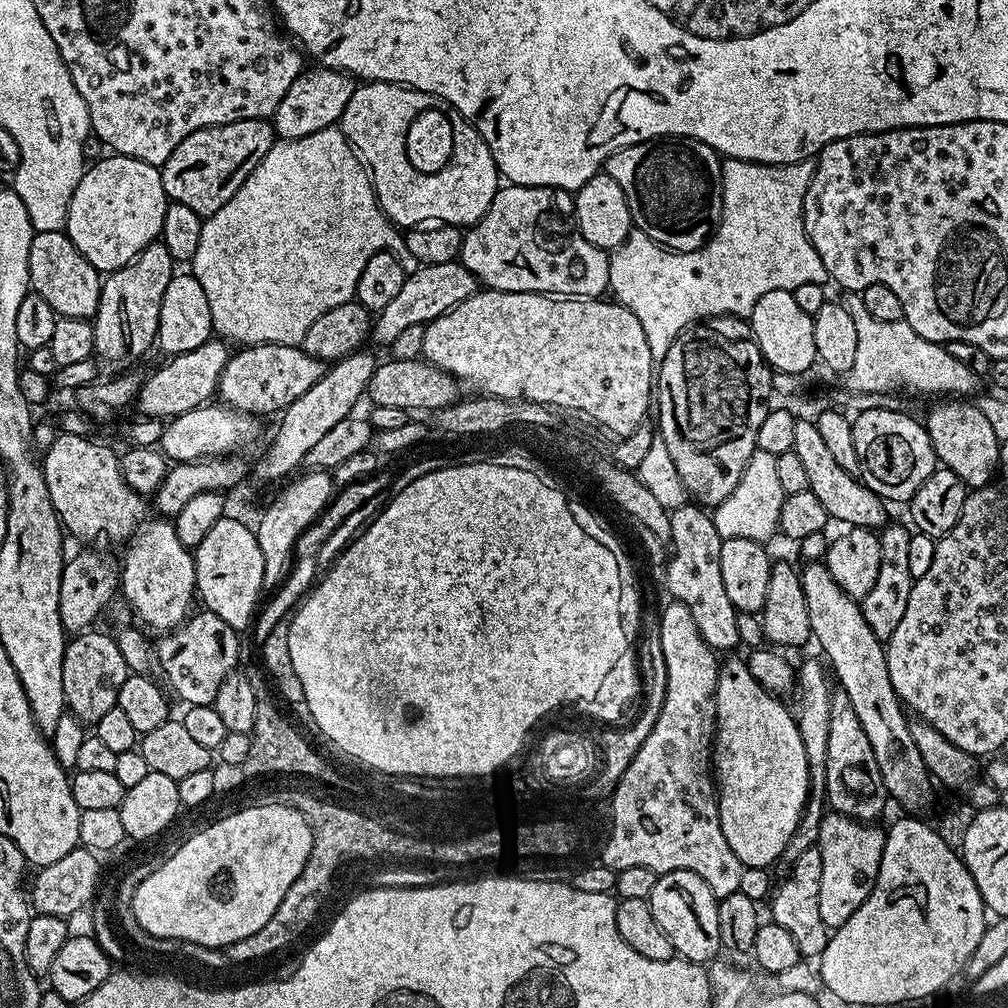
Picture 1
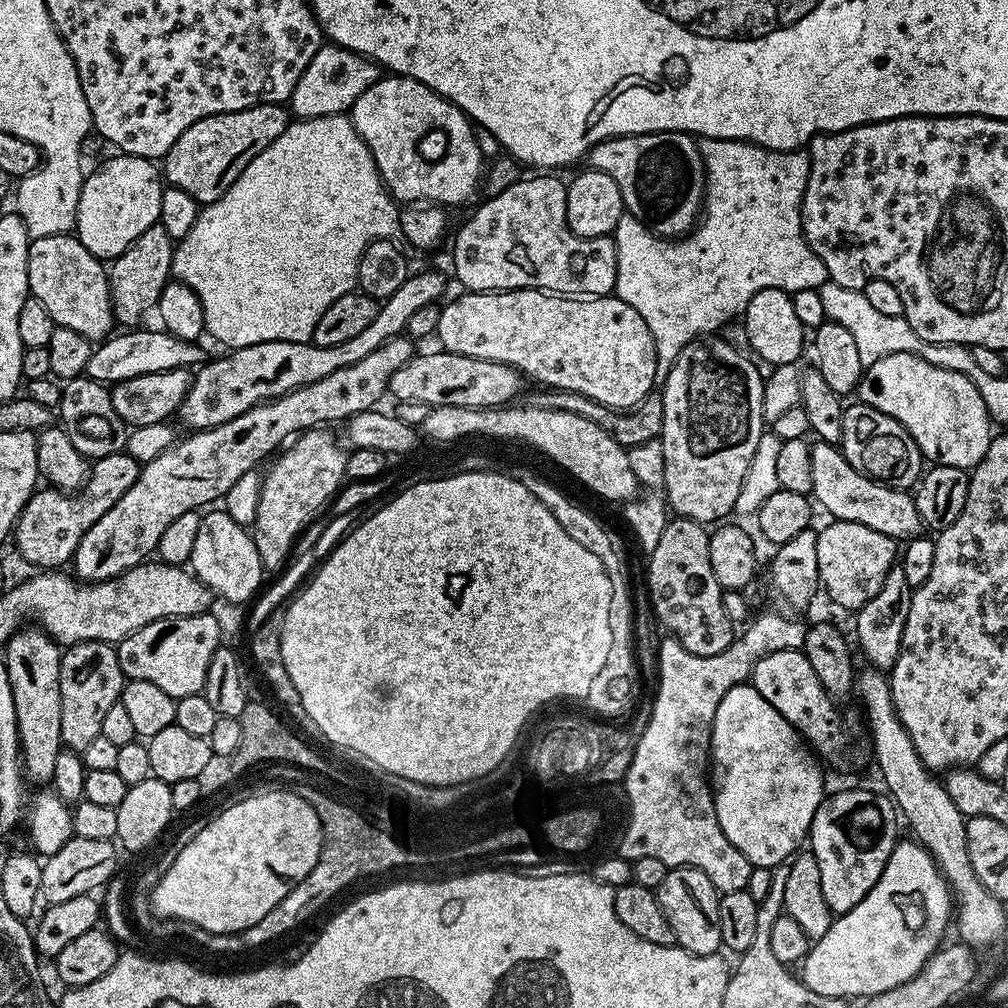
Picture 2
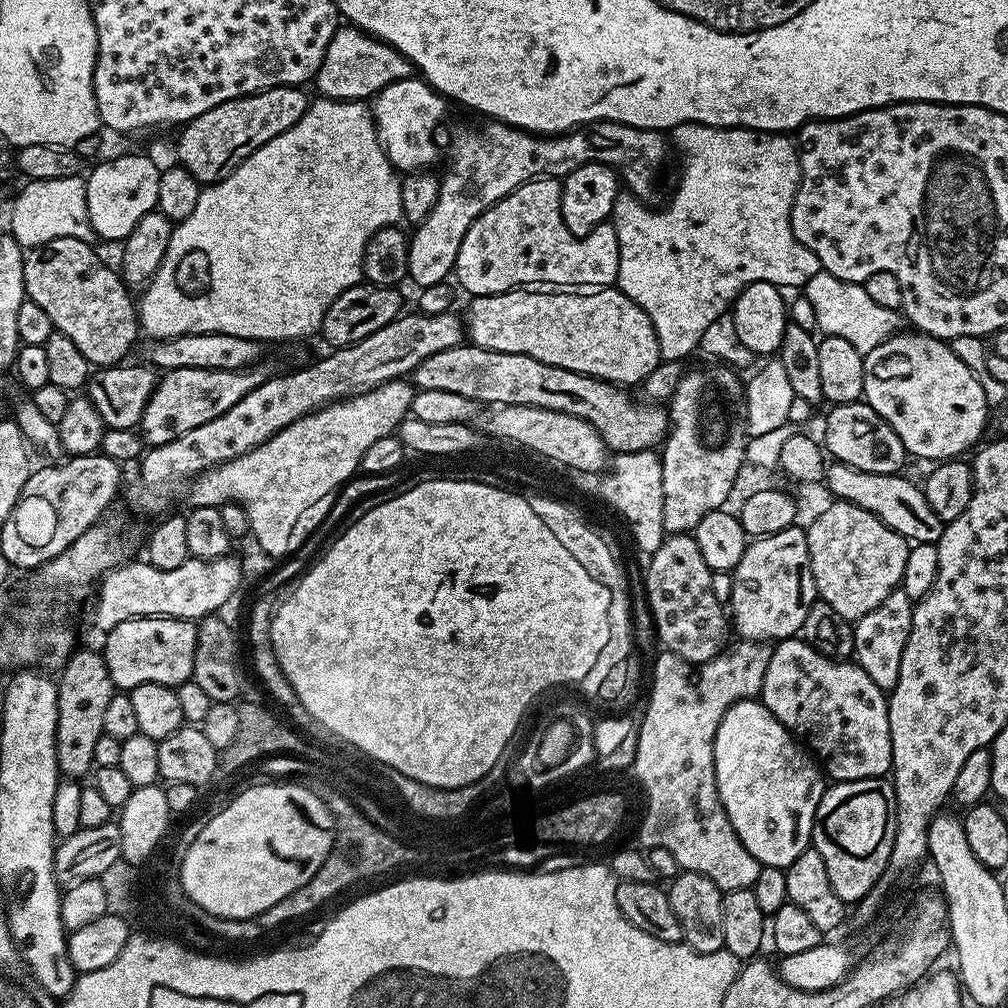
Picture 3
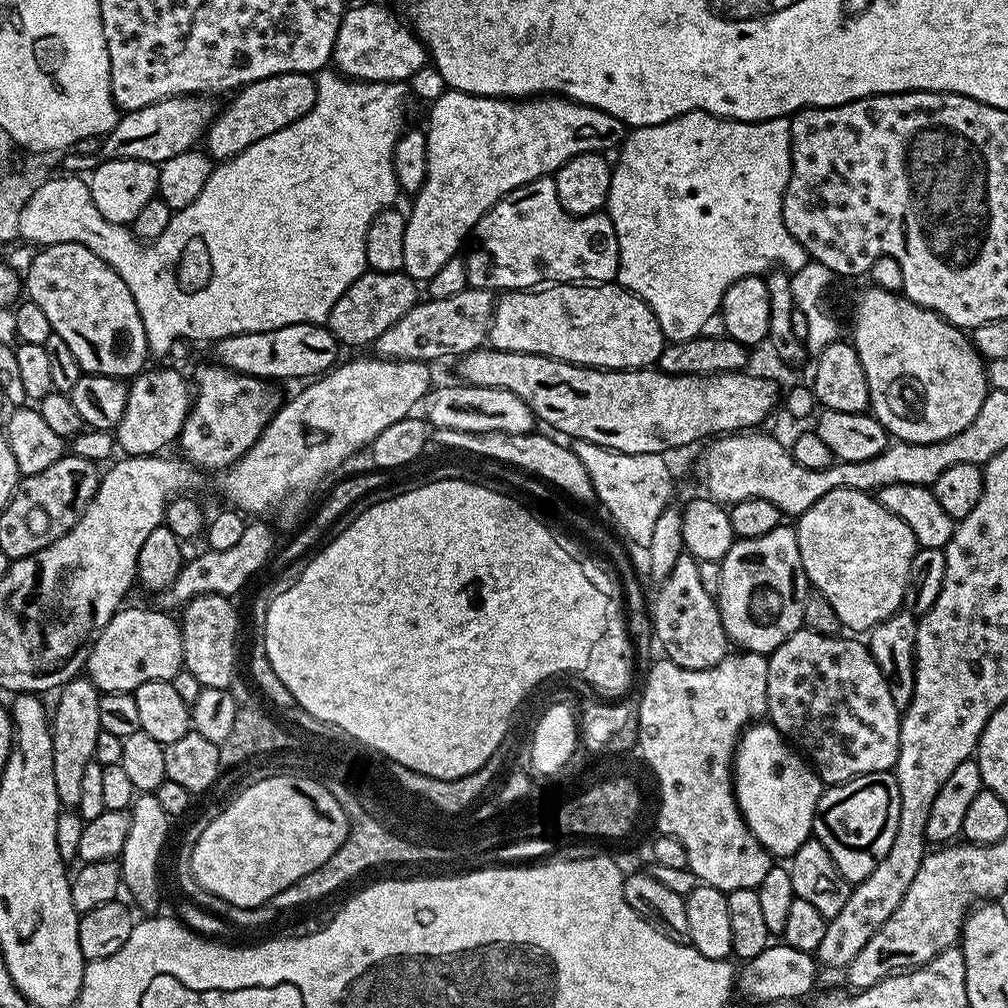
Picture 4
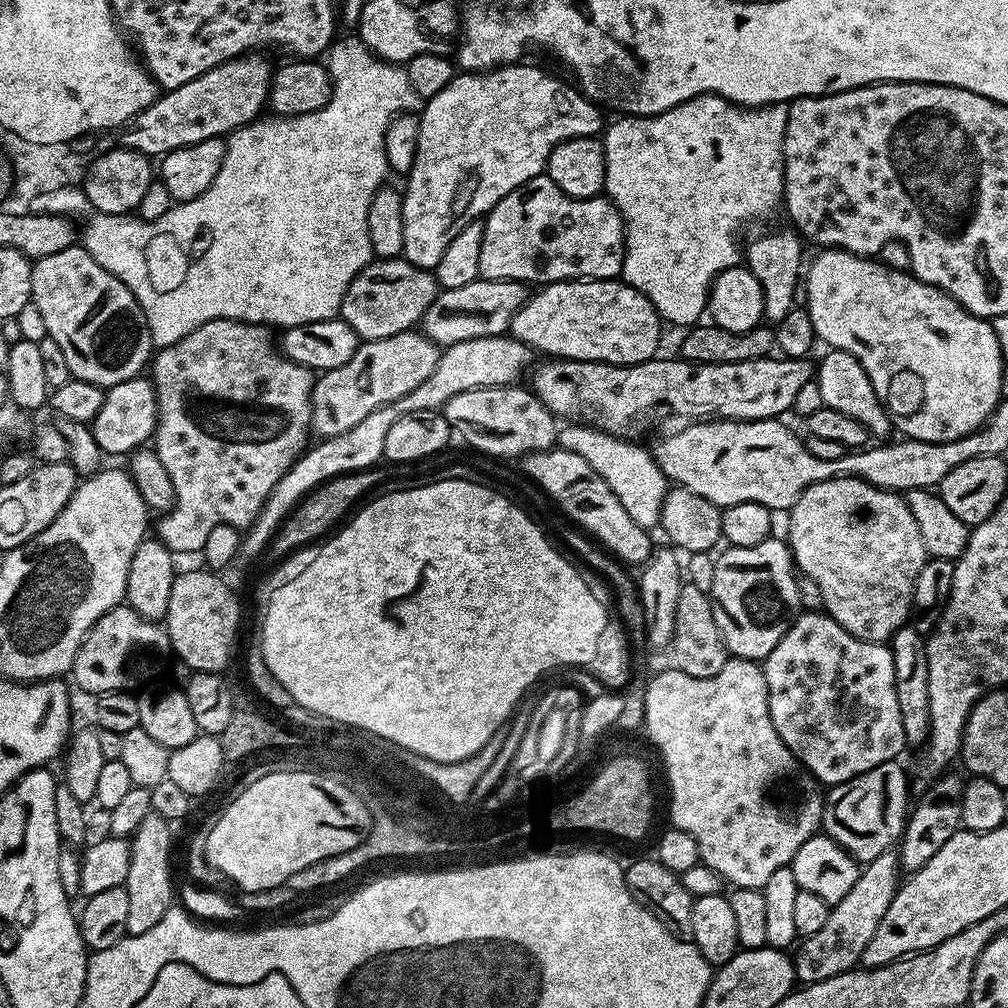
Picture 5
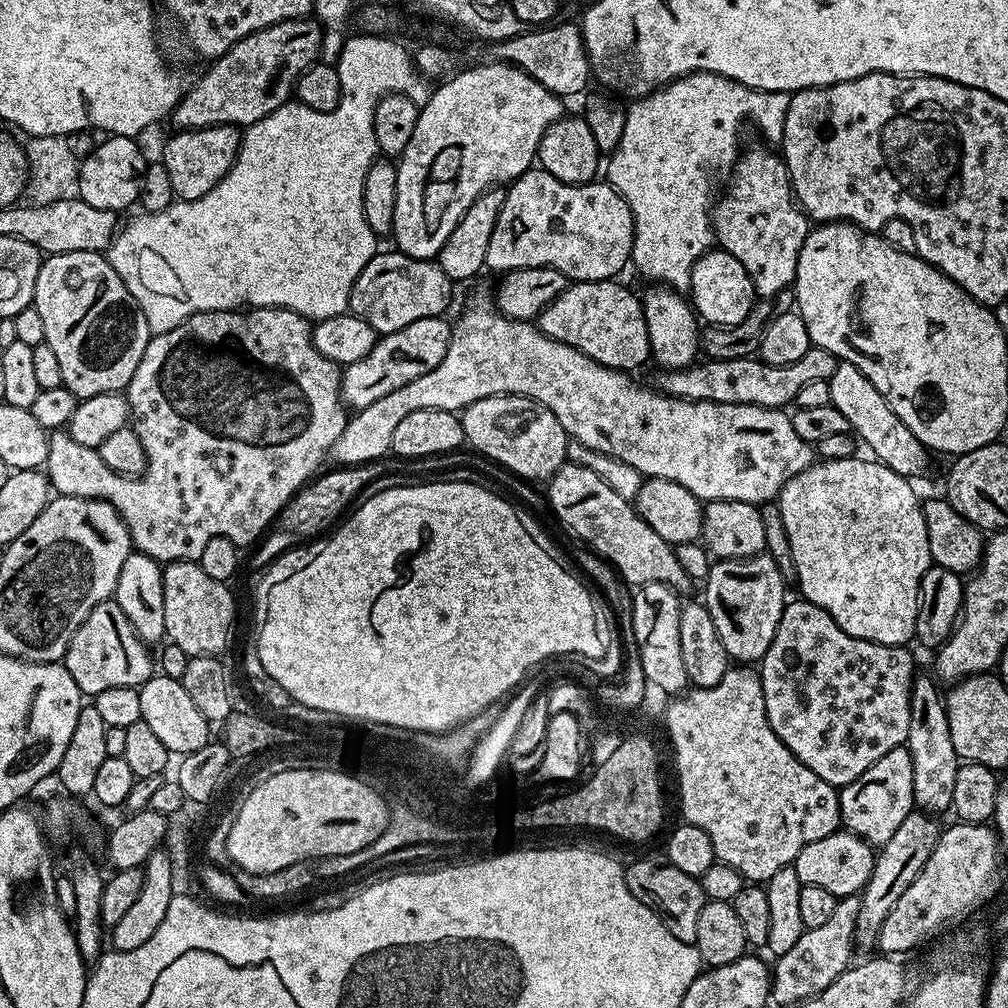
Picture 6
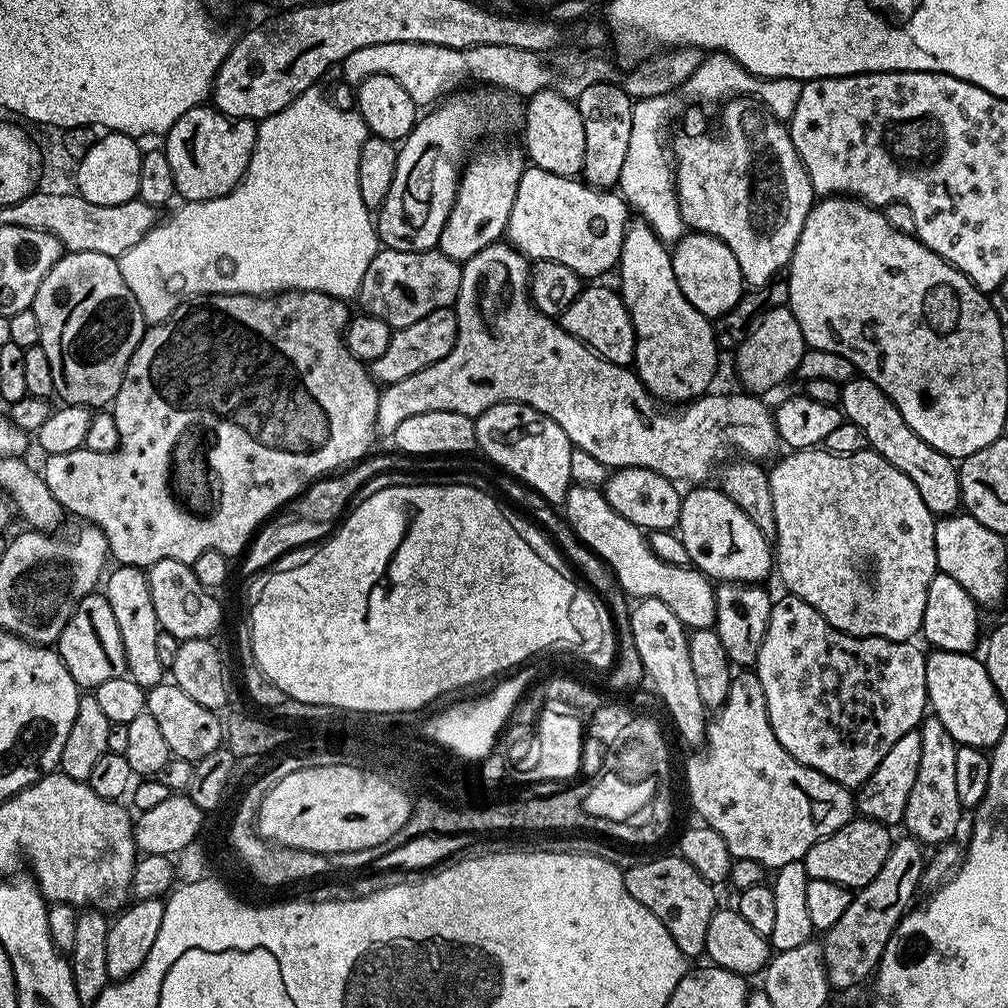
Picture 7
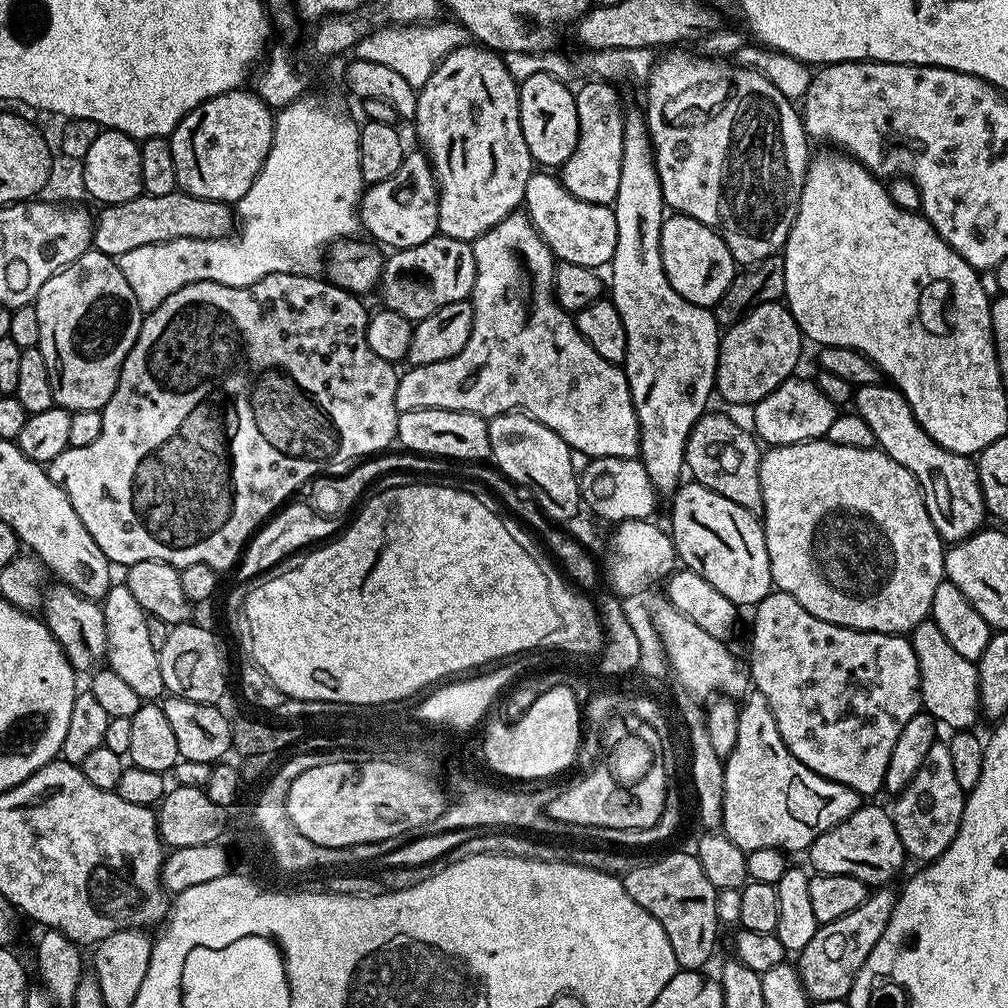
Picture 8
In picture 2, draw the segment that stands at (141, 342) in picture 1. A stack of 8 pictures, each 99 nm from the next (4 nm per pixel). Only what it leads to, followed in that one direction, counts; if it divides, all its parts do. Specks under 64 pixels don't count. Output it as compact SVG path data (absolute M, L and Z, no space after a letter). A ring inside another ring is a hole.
M158 222L150 226L128 249L111 261L107 269L108 285L112 295L112 315L115 323L120 326L136 326L148 311L157 307L160 295L172 276L172 259L176 249L170 234Z

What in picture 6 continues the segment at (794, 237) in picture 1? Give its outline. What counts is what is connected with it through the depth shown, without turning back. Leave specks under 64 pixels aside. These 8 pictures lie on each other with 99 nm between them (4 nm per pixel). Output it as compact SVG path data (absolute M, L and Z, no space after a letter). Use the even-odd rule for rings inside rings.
M692 72L688 76L680 76L674 81L664 85L651 92L648 96L641 96L633 99L626 108L626 127L622 129L622 138L618 146L607 157L606 168L608 164L607 183L612 185L612 189L623 198L626 206L630 206L630 214L634 218L634 242L632 243L631 263L636 264L636 268L642 275L648 279L648 282L655 282L660 286L667 286L676 289L677 292L684 294L690 289L690 274L694 262L700 256L709 252L714 244L714 233L712 230L712 205L714 195L712 191L716 188L716 183L727 177L732 171L732 165L738 159L738 153L741 151L740 145L740 123L743 120L753 120L756 128L769 140L769 145L779 145L784 138L784 127L786 126L786 110L790 110L790 95L786 92L763 92L757 88L748 88L744 84L734 84L728 81L725 76L719 76L713 72Z

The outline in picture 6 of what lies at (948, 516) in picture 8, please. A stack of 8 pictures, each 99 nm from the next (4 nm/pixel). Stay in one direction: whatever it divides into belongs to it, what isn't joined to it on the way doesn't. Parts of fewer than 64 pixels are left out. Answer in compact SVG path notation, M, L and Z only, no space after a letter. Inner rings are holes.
M837 363L834 374L828 379L828 385L832 405L838 410L838 414L842 414L842 418L846 418L849 429L855 433L863 447L865 444L872 451L869 453L875 459L899 476L917 478L916 476L927 470L929 449L925 448L923 442L908 429L906 422L902 422L902 418L898 418L898 414L894 414L894 410L888 408L886 398L878 394L870 378L866 378L866 374L858 370L858 366Z

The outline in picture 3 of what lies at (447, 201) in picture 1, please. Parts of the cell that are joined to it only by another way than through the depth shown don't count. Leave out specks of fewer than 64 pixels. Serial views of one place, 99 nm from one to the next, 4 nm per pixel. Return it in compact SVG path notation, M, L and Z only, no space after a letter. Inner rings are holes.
M423 78L394 82L372 97L370 107L376 123L376 133L386 158L397 173L411 174L428 170L437 163L434 154L442 152L431 150L429 143L430 140L436 140L434 130L442 130L444 104L446 105L445 97Z

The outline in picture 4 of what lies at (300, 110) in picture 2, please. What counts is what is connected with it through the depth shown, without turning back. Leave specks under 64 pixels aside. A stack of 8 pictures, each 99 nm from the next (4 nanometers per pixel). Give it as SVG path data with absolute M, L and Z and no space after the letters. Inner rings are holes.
M380 4L349 7L340 20L342 39L337 38L334 42L331 63L349 78L383 84L411 81L411 76L416 76L424 67L429 67L430 57L420 37L401 20Z

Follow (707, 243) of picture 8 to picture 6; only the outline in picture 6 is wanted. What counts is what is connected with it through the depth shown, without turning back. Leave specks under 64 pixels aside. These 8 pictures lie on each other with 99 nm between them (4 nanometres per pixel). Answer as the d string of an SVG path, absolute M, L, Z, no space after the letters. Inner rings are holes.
M709 250L694 262L690 274L690 303L705 325L734 327L746 319L757 300L750 274L746 274L746 266L742 266L742 262L734 258L734 254L723 250Z

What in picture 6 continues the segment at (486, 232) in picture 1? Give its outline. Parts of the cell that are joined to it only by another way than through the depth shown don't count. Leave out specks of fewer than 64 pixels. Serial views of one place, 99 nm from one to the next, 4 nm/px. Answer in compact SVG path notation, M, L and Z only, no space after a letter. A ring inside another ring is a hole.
M533 166L517 180L507 185L498 222L494 222L494 234L490 234L490 246L486 246L486 265L496 274L512 272L516 268L550 266L562 270L569 281L610 280L619 277L624 267L629 267L634 242L634 218L630 206L607 182L567 184L546 169Z

